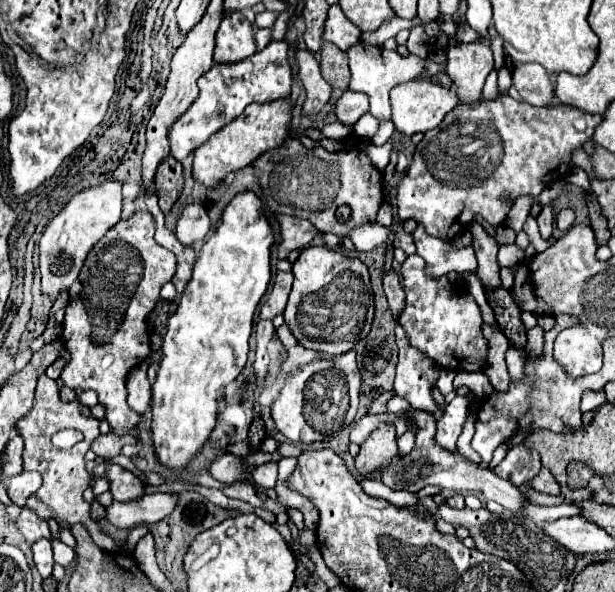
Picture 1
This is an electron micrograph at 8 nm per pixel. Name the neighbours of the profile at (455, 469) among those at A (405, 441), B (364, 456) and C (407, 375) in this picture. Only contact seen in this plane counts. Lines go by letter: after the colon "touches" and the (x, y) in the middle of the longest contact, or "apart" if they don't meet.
A: touches (412, 448)
B: touches (389, 463)
C: touches (427, 412)

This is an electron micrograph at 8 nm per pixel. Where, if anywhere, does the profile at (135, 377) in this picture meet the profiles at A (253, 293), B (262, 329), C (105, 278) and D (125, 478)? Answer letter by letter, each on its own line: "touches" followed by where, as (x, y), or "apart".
A: touches (151, 394)
B: apart
C: touches (127, 389)
D: apart

